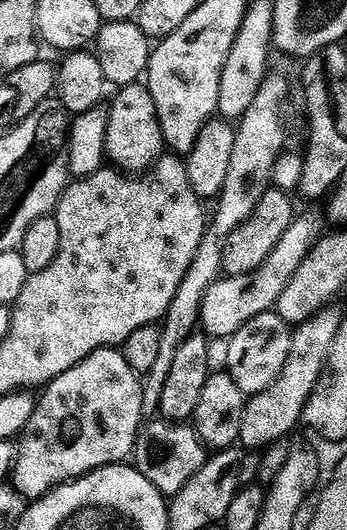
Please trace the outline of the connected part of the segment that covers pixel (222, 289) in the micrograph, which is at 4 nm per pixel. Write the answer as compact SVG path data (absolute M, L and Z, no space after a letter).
M295 219L287 227L283 239L271 251L271 255L253 273L244 273L238 277L228 275L217 280L206 293L201 303L200 328L204 336L209 339L222 337L228 339L236 335L239 330L251 323L259 315L276 310L283 291L287 291L287 283L295 279L295 271L299 271L309 260L309 254L318 240L317 225L313 221Z

